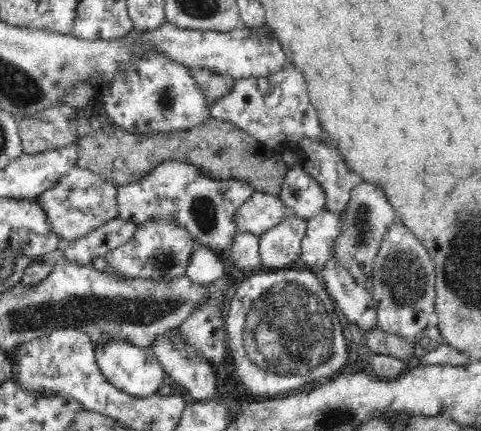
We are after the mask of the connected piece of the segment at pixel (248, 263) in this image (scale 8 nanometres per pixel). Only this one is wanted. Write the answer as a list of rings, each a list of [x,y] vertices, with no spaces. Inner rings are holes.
[[[240,232],[236,237],[233,249],[223,254],[224,260],[229,260],[239,277],[250,274],[251,270],[262,264],[260,258],[260,236],[254,236],[249,232]]]

